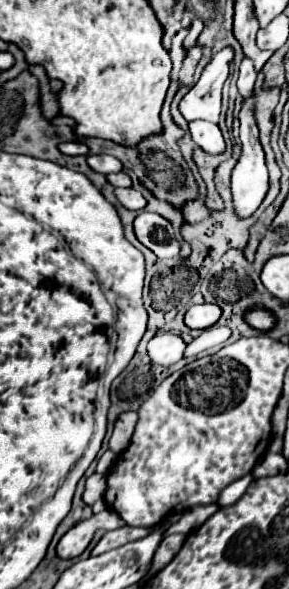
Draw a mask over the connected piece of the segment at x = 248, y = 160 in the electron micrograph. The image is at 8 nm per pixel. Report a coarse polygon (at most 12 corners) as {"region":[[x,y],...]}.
{"region":[[257,93],[243,99],[243,151],[231,175],[239,217],[267,193],[267,165],[255,121]]}

